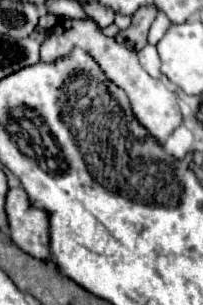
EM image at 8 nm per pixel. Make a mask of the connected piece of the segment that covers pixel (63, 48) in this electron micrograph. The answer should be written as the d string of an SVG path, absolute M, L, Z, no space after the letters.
M59 19L57 25L47 33L45 41L41 43L41 61L51 61L55 57L61 57L65 53L69 53L69 49L73 45L79 45L81 49L85 49L105 71L105 75L109 75L109 79L119 85L121 89L125 89L133 113L135 117L145 125L145 129L159 141L165 143L165 139L173 133L175 127L179 127L182 123L182 111L179 104L179 93L185 93L181 87L177 87L173 81L169 81L167 75L163 75L161 79L153 79L149 77L143 67L139 65L137 53L131 51L129 47L125 47L125 43L119 43L113 37L105 37L103 31L99 29L99 25L91 19Z

